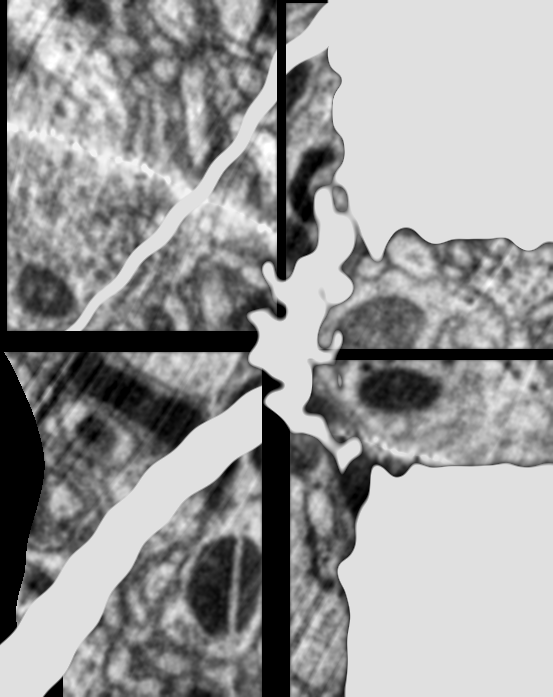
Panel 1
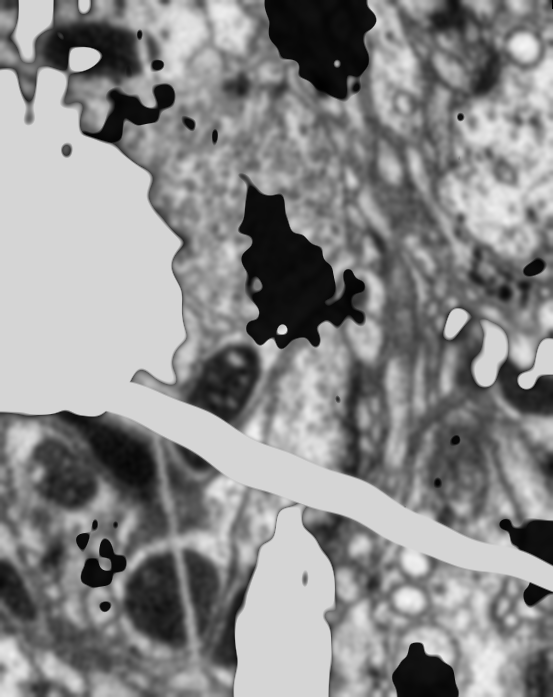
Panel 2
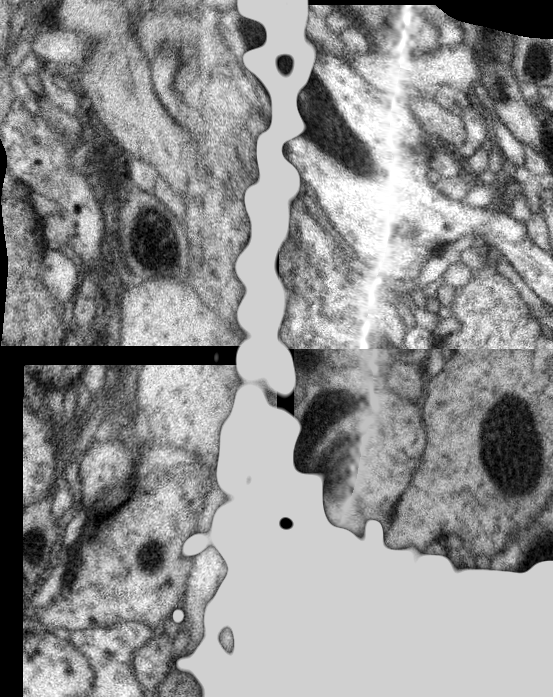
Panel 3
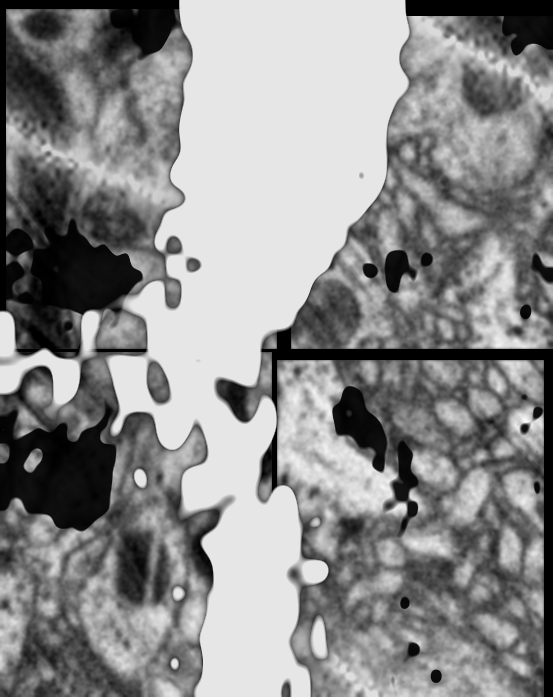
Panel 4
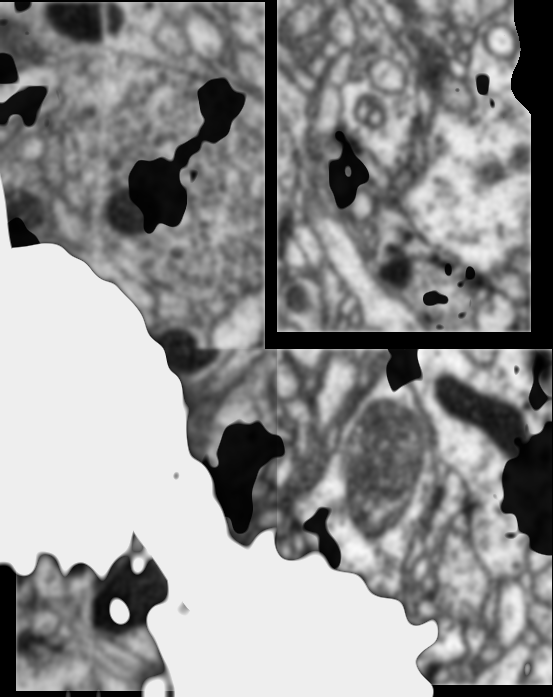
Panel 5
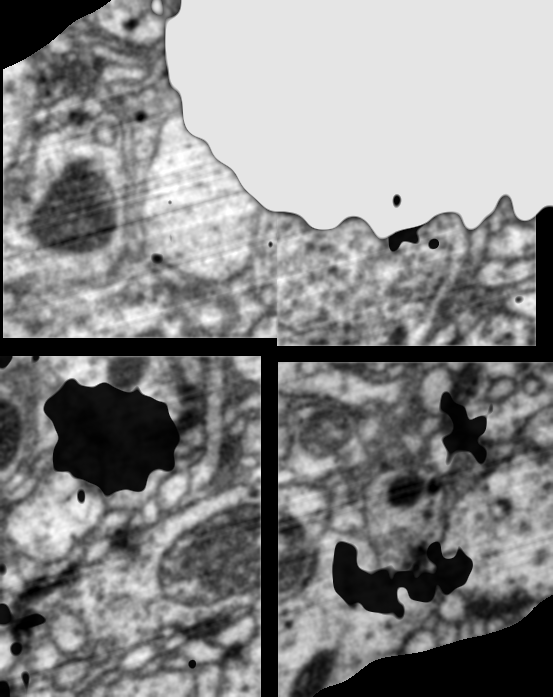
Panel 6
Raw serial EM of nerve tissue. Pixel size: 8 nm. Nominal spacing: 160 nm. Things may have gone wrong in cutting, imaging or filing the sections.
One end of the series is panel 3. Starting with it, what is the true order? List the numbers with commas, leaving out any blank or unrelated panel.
3, 4, 1, 2, 5, 6

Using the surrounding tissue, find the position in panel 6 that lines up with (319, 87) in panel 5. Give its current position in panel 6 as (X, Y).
(489, 296)

